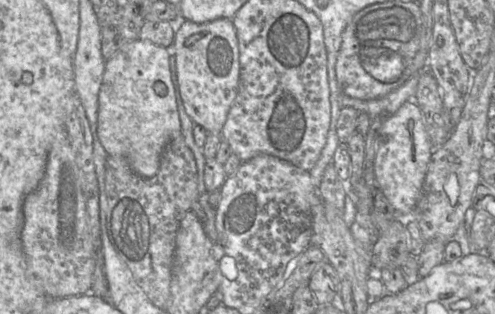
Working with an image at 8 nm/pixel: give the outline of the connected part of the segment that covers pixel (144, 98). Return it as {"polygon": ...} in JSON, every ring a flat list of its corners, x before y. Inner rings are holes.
{"polygon":[[137,39,105,62,98,97,97,136,108,155,123,156,143,178,158,172,164,148,181,134,169,58,165,47]]}

